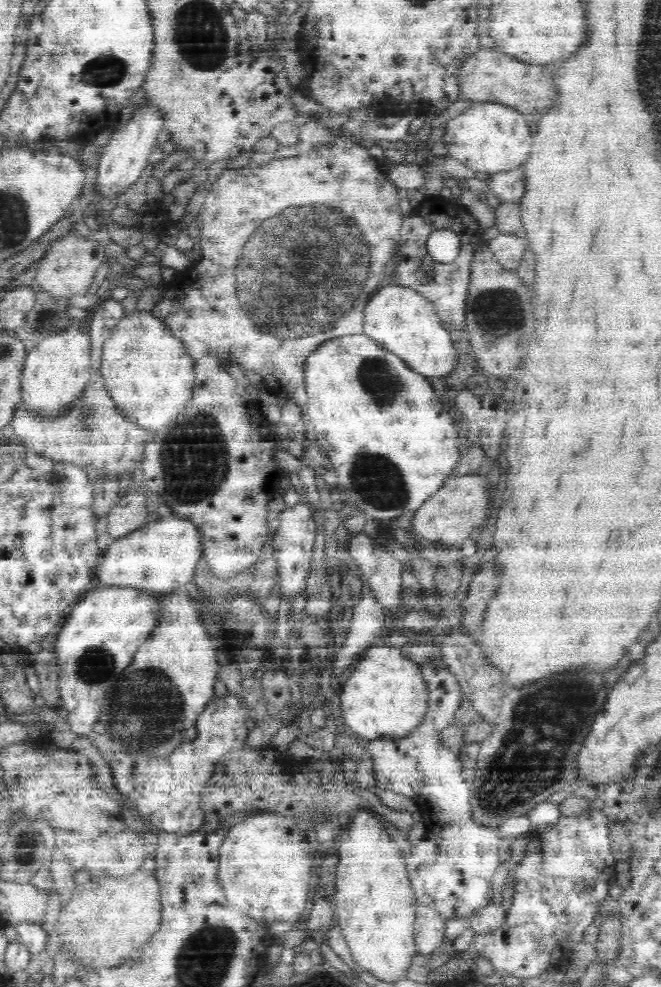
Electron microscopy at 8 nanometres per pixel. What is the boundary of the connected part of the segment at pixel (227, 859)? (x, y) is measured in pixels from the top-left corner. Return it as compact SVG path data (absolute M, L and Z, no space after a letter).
M264 811L262 814L254 814L253 816L246 816L246 820L242 820L242 822L238 822L236 826L231 826L228 828L228 832L224 834L224 840L220 842L220 848L218 848L218 868L217 875L220 880L220 884L226 894L226 898L228 898L228 902L230 906L235 907L236 909L243 912L243 915L246 915L251 921L255 922L255 925L260 926L262 929L265 927L274 928L275 924L278 922L288 923L289 920L301 920L309 910L309 903L306 901L306 896L308 896L308 890L310 890L310 886L308 886L308 880L310 880L310 854L304 850L308 844L302 840L302 834L300 834L300 830L298 830L298 826L296 824L292 824L292 820L288 820L288 818L282 818L279 814L272 814L271 811Z

